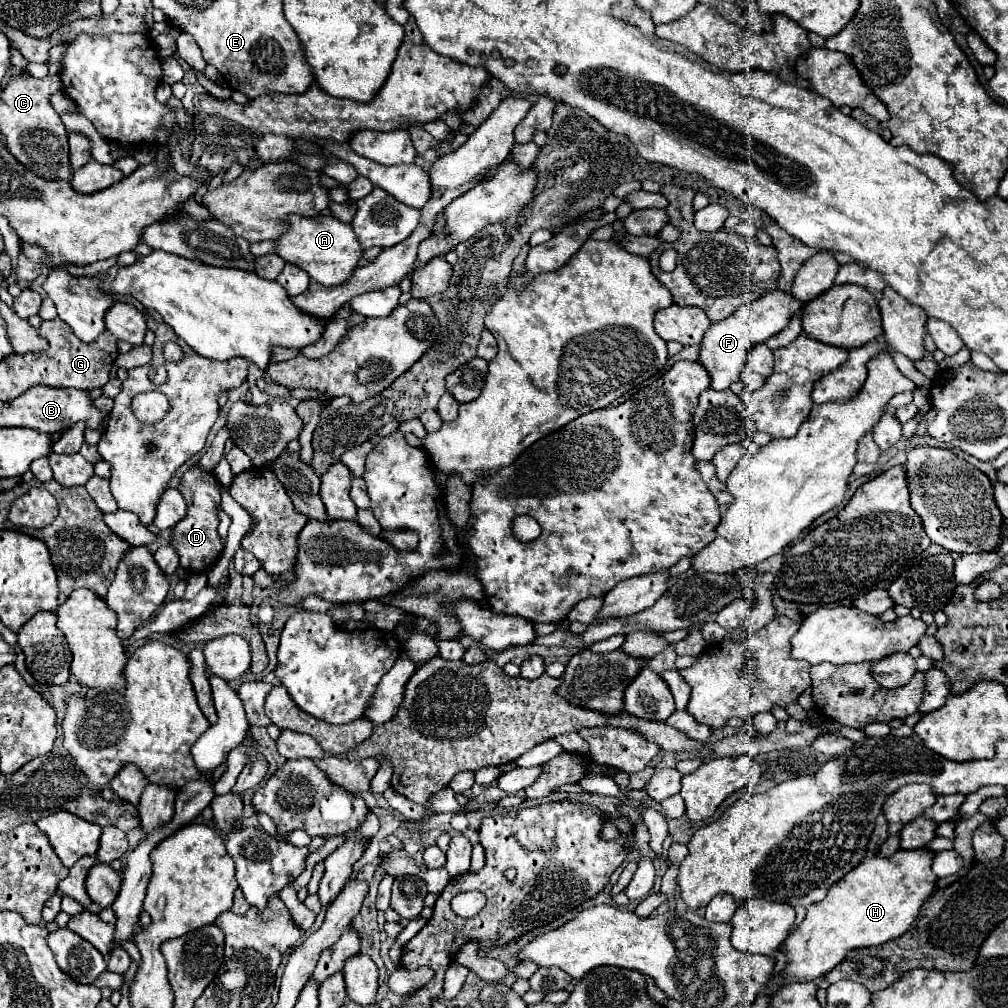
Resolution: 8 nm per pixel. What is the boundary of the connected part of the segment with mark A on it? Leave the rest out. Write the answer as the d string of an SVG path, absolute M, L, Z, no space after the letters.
M293 215L287 217L289 221L289 231L285 233L285 237L277 239L277 247L275 253L279 257L283 257L285 261L301 267L303 271L309 273L309 277L325 287L333 287L333 285L341 285L343 281L349 281L349 277L353 277L359 259L363 257L363 247L353 231L353 225L343 223L339 219L335 219L333 215L325 217L325 215L315 215L315 217L301 217L301 215Z

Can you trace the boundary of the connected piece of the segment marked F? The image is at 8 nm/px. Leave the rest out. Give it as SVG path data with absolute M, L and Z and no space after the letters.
M777 287L777 289L767 289L755 303L739 307L731 317L711 323L711 327L705 331L705 341L699 353L699 361L709 369L711 387L715 391L725 391L729 389L731 383L741 379L741 369L747 363L749 349L757 343L765 343L769 337L779 333L801 307L803 303L795 299L789 289Z

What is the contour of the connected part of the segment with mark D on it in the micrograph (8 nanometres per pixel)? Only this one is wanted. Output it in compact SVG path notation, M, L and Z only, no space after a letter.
M193 465L187 469L179 483L179 491L187 501L187 517L181 519L173 527L171 535L171 545L179 553L181 567L185 571L207 571L221 555L223 543L217 535L217 525L219 525L219 515L217 515L217 501L219 501L219 481L213 471L201 469L199 465Z

